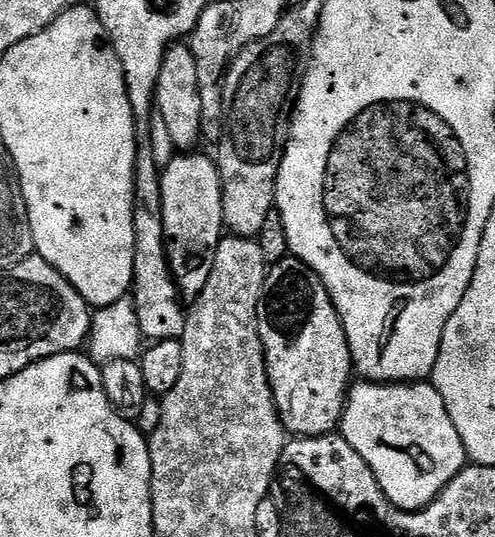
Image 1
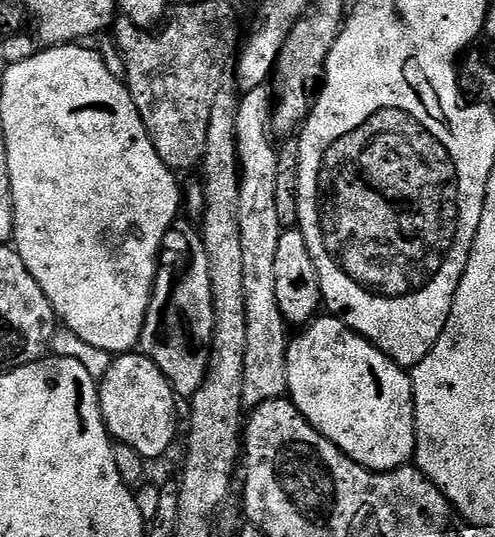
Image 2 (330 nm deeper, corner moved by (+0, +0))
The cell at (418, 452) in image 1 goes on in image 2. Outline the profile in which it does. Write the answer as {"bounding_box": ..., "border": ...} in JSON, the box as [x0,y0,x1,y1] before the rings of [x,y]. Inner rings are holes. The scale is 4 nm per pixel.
{"bounding_box":[287,315,416,472],"border":[[[317,315],[301,332],[304,332],[301,336],[291,337],[288,346],[287,395],[296,409],[363,468],[392,472],[405,467],[416,454],[416,402],[411,375],[334,315]]]}

